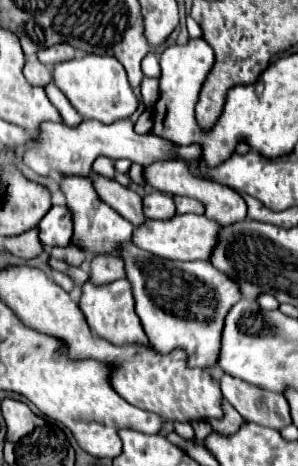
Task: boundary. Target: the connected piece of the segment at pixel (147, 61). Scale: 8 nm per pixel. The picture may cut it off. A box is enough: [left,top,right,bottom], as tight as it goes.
[142,52,160,78]

